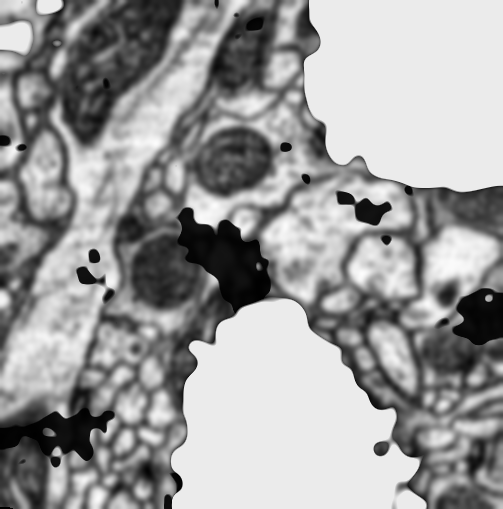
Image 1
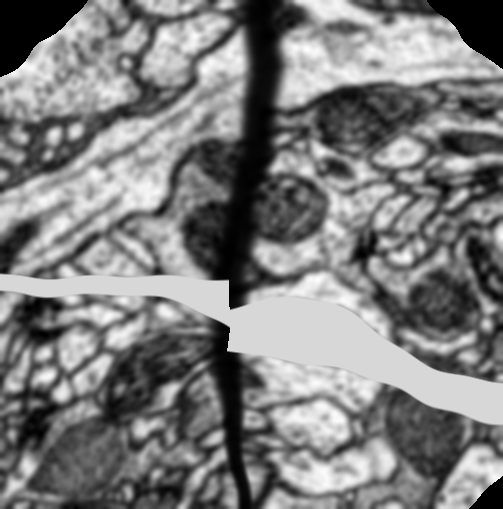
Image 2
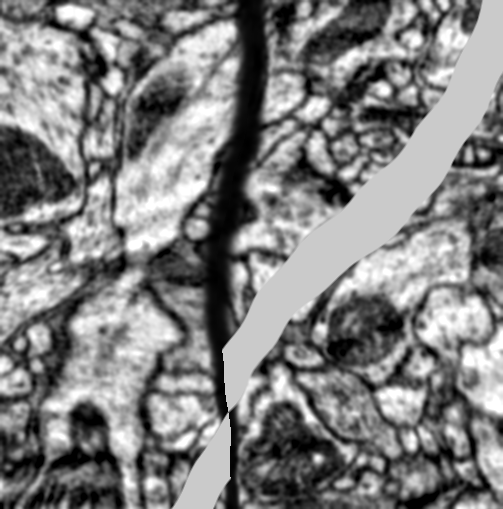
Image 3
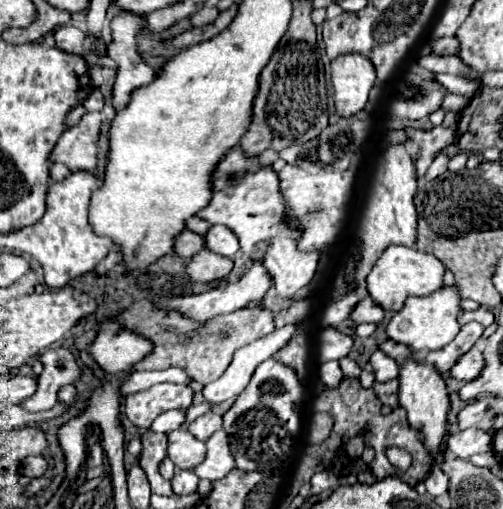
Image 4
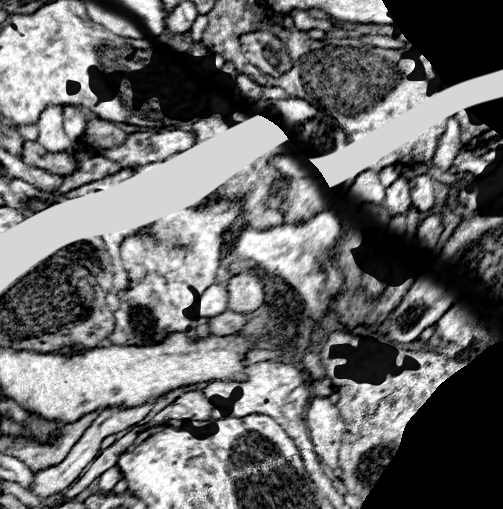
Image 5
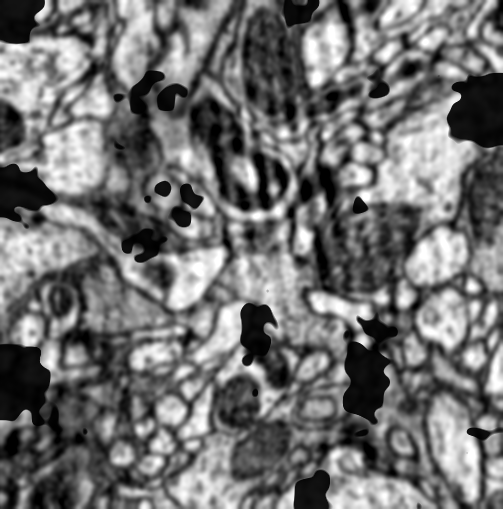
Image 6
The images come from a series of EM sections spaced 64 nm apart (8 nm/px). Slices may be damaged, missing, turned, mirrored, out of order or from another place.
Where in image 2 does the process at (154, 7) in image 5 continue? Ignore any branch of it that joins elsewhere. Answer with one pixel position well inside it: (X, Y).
(376, 458)

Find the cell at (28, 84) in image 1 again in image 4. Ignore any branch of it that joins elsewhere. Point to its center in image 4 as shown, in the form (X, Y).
(78, 149)

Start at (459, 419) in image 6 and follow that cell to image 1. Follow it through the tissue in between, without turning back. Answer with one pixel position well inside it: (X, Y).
(392, 346)

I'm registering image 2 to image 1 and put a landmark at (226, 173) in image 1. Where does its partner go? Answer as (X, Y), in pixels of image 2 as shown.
(266, 215)

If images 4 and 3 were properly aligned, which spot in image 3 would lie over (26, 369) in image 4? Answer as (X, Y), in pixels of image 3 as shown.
(7, 345)

